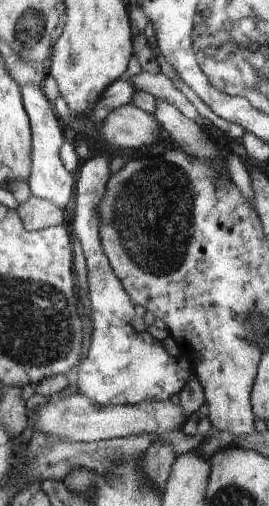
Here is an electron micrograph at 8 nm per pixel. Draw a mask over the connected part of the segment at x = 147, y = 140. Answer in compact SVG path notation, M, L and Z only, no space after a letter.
M134 103L124 105L111 112L102 124L100 133L111 145L123 149L141 149L153 145L161 132L159 129L162 125L153 116Z

